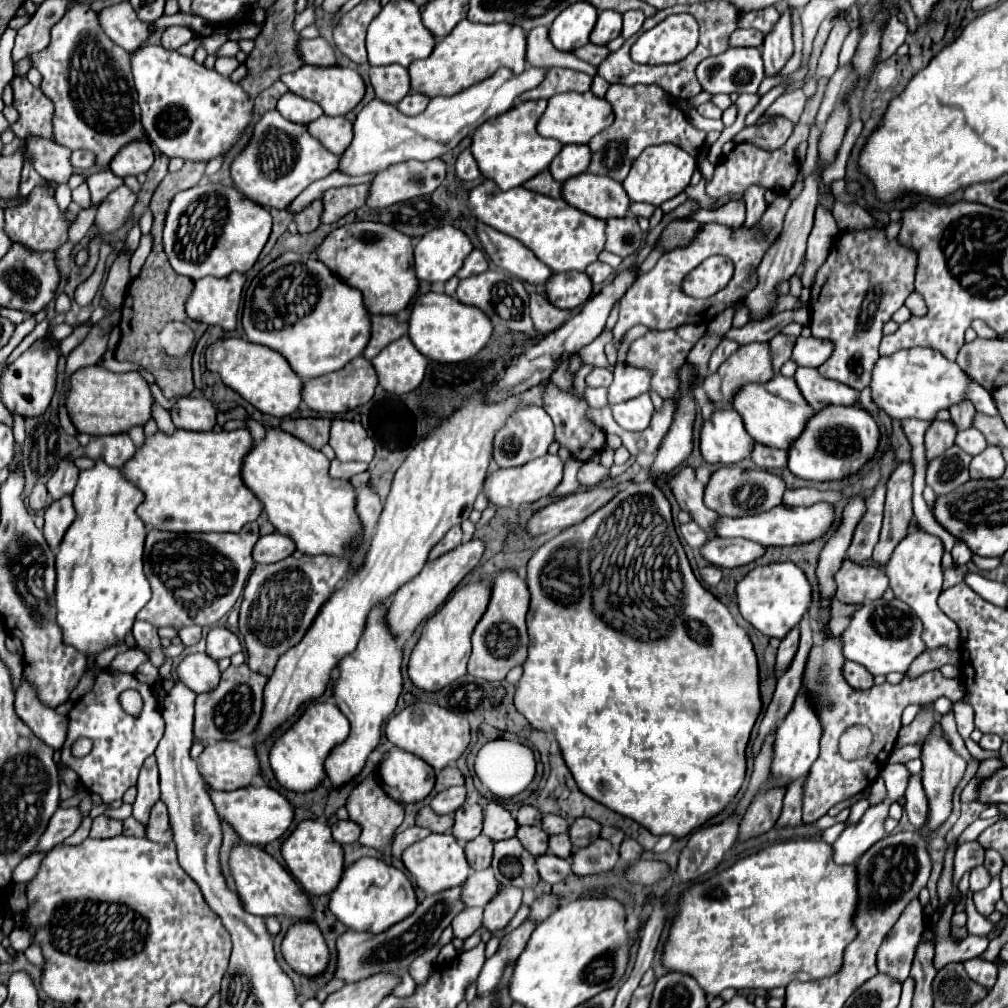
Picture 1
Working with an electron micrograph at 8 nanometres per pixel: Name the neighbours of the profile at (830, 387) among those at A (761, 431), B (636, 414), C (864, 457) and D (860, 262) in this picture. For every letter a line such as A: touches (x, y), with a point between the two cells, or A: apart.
A: touches (803, 395)
B: apart
C: touches (835, 405)
D: touches (836, 381)

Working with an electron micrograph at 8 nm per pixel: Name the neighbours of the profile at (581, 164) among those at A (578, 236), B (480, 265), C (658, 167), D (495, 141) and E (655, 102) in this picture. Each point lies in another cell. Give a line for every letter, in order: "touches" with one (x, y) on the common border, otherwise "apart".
A: apart
B: apart
C: apart
D: touches (555, 156)
E: touches (590, 156)

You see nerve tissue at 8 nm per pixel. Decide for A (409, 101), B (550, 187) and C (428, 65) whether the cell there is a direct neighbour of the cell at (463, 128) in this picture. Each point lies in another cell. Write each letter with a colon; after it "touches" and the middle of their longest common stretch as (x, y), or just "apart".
A: touches (412, 115)
B: apart
C: touches (481, 81)

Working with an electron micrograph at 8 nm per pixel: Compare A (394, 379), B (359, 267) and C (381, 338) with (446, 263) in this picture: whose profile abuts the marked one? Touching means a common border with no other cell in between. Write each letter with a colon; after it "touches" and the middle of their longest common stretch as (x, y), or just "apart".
A: apart
B: touches (413, 262)
C: apart

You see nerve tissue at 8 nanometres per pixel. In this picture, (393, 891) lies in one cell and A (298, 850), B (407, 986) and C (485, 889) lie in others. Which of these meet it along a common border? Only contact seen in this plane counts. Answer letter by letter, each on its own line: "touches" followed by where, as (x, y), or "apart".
A: touches (338, 883)
B: apart
C: apart

